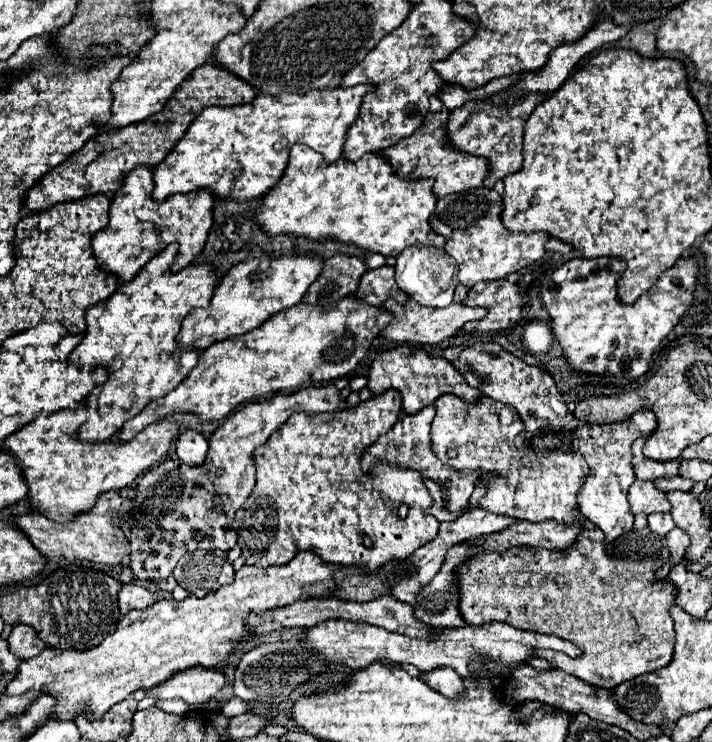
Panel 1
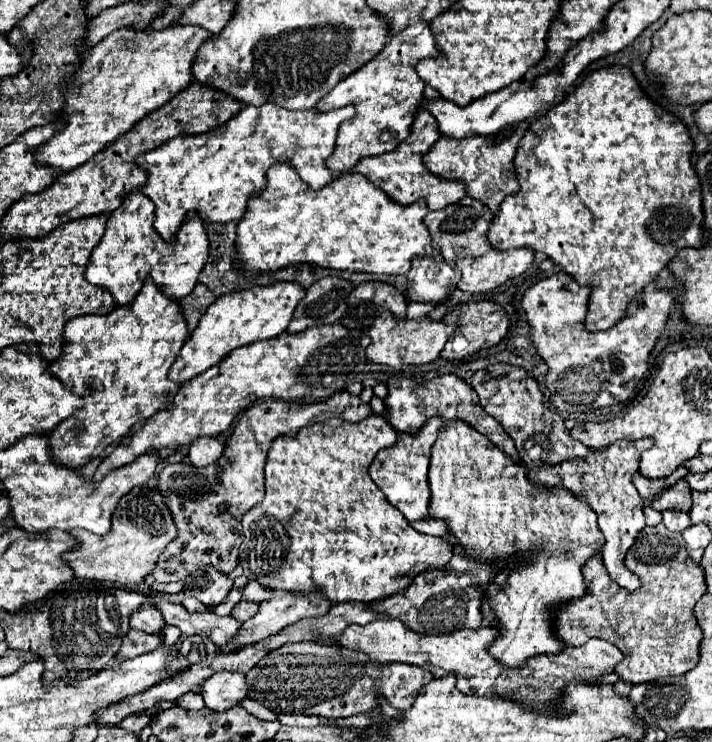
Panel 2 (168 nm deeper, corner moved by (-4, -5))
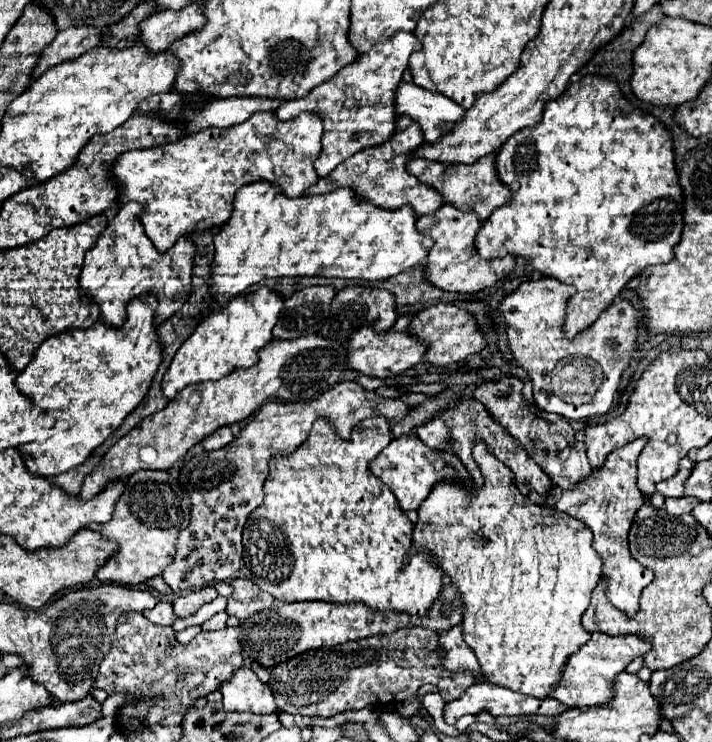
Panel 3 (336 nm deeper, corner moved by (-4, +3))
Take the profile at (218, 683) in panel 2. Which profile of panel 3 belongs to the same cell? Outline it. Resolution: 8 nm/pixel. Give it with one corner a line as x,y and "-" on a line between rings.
241,667
231,675
231,681
223,681
219,687
223,695
223,707
227,711
251,711
251,713
273,713
275,701
271,689
257,679
249,667

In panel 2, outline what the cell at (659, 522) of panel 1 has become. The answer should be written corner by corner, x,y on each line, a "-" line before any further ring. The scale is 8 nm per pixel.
663,511
663,525
669,531
685,531
691,525
691,519
687,513
675,513
675,511

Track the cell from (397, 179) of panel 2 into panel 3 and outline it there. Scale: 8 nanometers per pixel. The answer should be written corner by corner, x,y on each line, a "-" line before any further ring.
399,115
399,125
391,141
351,155
347,161
335,167
327,177
319,179
317,185
313,185
313,189
309,189
307,193
329,193
331,189
337,189
337,187
351,187
363,199
375,205
381,205
383,209
399,209
403,205
411,205
417,211
417,215
435,213
435,209
443,205
443,197
433,187
419,183
417,177
413,177
407,171
407,159
421,145
423,145
423,131
419,123
415,123
409,115

